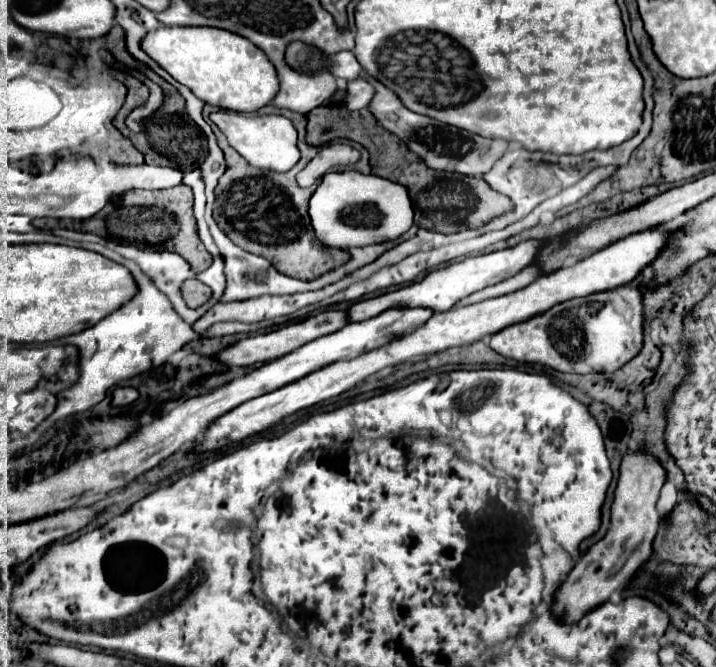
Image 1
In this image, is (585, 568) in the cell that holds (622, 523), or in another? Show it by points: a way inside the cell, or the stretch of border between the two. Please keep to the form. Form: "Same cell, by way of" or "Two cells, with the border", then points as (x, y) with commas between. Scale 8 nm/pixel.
Same cell, by way of (604, 545)

